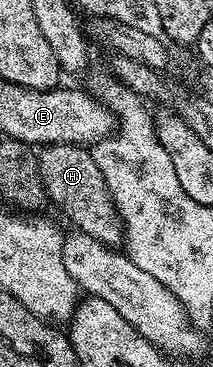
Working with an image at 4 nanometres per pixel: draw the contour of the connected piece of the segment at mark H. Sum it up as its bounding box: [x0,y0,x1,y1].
[37,142,125,247]

